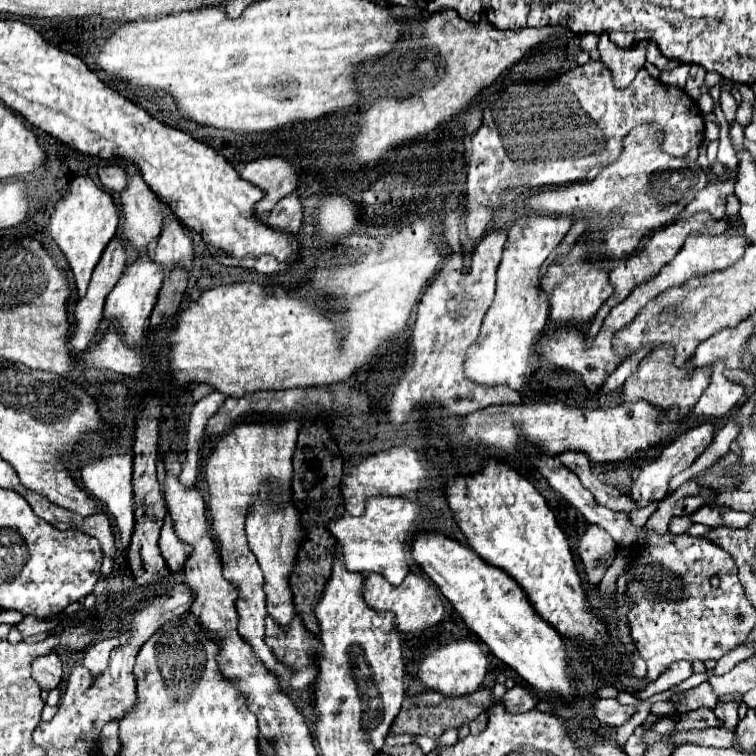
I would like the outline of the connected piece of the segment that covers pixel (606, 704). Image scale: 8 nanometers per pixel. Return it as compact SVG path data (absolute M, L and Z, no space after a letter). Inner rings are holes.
M599 700L595 704L595 718L603 724L609 724L609 726L621 726L625 724L631 716L635 714L635 708L633 706L623 706L619 704L617 700Z

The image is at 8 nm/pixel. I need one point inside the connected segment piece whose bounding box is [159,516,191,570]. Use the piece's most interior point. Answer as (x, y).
(175, 553)

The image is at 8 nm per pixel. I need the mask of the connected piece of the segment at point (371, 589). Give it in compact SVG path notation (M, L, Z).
M369 574L365 578L363 596L369 602L369 606L373 606L375 610L395 612L399 632L421 632L421 630L427 630L427 628L435 626L437 622L441 622L443 612L445 612L443 602L437 596L431 596L433 606L425 606L425 578L421 574L409 574L399 588L391 586L385 580L385 576L381 576L381 574Z

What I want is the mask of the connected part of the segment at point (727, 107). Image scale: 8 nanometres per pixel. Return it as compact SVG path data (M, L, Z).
M723 82L723 84L719 86L719 90L721 90L721 108L723 108L727 120L733 122L733 118L735 118L735 110L737 110L737 102L735 102L735 98L731 96L731 84Z

